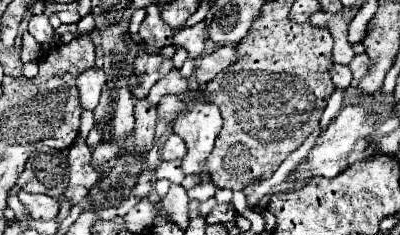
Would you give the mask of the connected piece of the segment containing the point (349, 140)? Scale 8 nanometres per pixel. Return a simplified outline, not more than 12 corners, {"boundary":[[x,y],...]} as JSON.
{"boundary":[[345,106],[287,176],[295,190],[315,176],[335,178],[367,138],[377,114]]}

